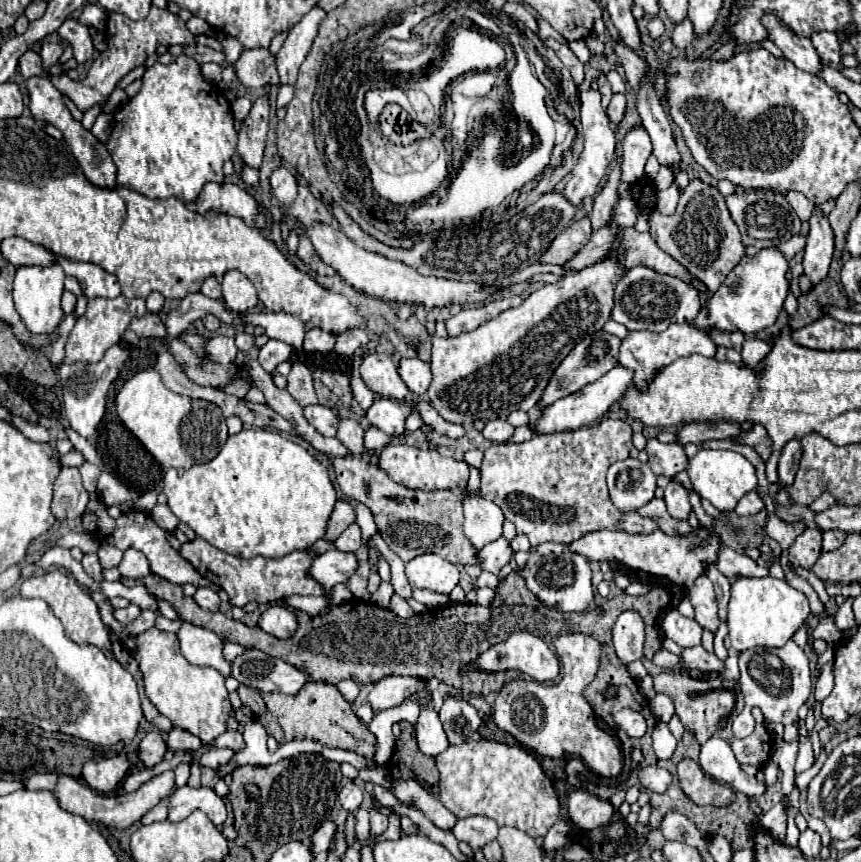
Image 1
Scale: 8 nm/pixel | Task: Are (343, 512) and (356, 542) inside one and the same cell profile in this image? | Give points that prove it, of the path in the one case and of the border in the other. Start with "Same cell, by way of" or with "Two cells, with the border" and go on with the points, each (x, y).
Two cells, with the border (335, 541), (336, 538), (340, 536), (340, 534), (344, 532), (344, 530), (348, 528), (350, 524), (353, 524), (356, 521)

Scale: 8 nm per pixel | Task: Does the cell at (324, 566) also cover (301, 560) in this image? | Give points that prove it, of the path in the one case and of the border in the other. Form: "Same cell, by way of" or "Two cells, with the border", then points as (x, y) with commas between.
Two cells, with the border (319, 554), (310, 568), (310, 574), (312, 578), (315, 578), (325, 588), (326, 592)

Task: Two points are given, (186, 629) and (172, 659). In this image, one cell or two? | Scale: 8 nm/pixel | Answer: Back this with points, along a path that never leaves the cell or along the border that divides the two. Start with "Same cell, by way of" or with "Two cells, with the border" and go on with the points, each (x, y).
Two cells, with the border (176, 633), (179, 651), (190, 664), (215, 668), (225, 679)

